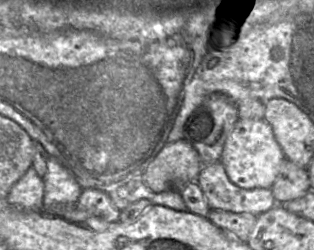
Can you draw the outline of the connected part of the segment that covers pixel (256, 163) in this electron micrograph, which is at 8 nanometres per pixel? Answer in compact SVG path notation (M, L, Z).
M239 118L226 139L220 163L231 182L240 188L271 189L284 160L284 153L276 142L270 125L265 120Z

